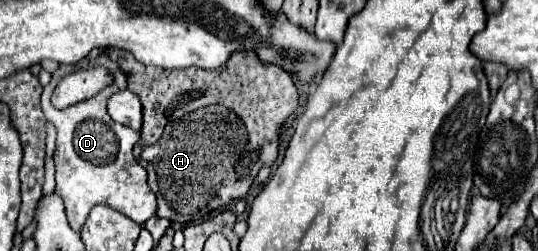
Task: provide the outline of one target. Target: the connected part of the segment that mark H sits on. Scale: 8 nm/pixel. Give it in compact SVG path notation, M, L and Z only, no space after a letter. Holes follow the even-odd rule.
M109 50L121 70L127 74L127 88L139 96L143 104L141 140L135 144L135 160L149 174L149 188L157 196L157 216L169 222L187 224L205 218L231 200L243 198L255 182L263 166L273 166L279 154L279 128L299 106L299 94L291 76L279 66L263 66L255 52L235 52L229 62L217 70L183 68L163 70L139 64L129 52ZM147 146L153 146L153 156L141 156Z

